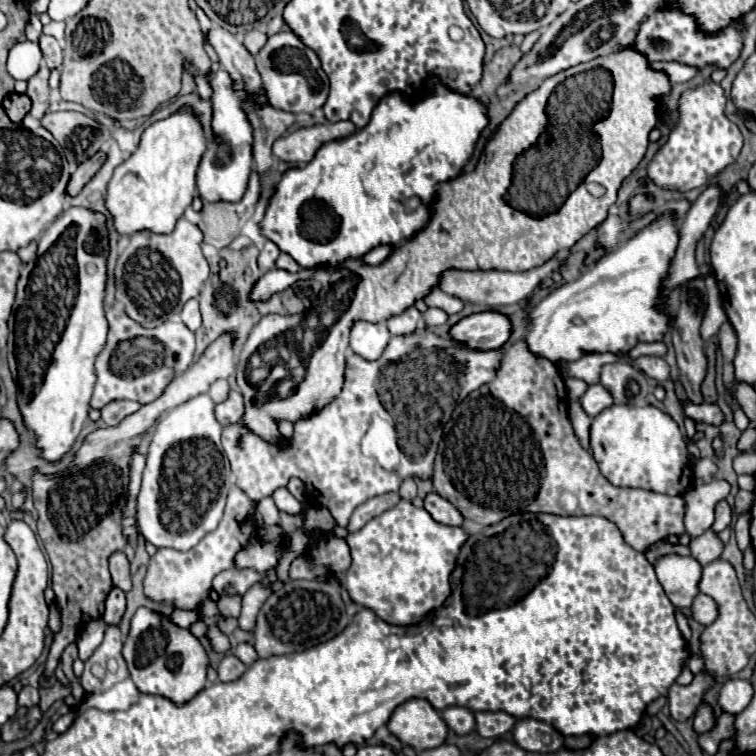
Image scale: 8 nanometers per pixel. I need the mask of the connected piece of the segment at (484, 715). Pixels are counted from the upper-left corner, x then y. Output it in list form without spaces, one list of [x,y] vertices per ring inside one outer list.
[[[477,712],[475,714],[475,728],[483,738],[497,738],[505,732],[513,730],[517,718],[509,716],[507,712]]]

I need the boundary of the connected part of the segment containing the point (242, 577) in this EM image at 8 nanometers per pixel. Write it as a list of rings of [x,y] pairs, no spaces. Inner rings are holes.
[[[243,568],[243,570],[237,570],[235,574],[231,574],[231,582],[233,582],[233,586],[235,586],[235,592],[237,594],[243,594],[249,586],[253,586],[253,584],[257,584],[257,582],[261,582],[261,572],[257,572],[257,570],[253,570],[253,568]]]

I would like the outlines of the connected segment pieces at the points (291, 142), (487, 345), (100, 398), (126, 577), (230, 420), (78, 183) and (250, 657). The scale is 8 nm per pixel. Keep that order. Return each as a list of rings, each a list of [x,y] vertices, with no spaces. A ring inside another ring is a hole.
[[[349,120],[341,122],[327,122],[327,124],[313,124],[307,128],[297,128],[295,132],[289,132],[281,136],[273,144],[273,154],[285,162],[293,164],[307,164],[313,160],[315,152],[329,140],[339,140],[355,132],[355,124],[349,124]]]
[[[495,310],[479,312],[463,318],[451,328],[451,338],[473,350],[501,348],[511,334],[511,320]]]
[[[107,310],[109,320],[109,336],[105,350],[99,354],[95,368],[97,368],[97,382],[93,388],[91,406],[103,408],[115,398],[129,398],[139,404],[153,402],[163,394],[167,384],[183,374],[187,366],[193,362],[195,352],[195,336],[181,320],[167,320],[157,328],[145,328],[125,316],[121,310]]]
[[[113,552],[113,556],[109,558],[109,572],[111,572],[111,580],[115,586],[119,586],[123,592],[131,590],[131,574],[129,574],[129,560],[125,556],[125,552]]]
[[[237,390],[229,392],[229,398],[215,406],[215,418],[221,426],[229,426],[239,422],[243,416],[243,396]]]
[[[95,152],[89,160],[85,160],[83,164],[79,164],[79,168],[75,170],[75,174],[71,176],[69,180],[69,186],[67,186],[67,192],[71,196],[79,194],[79,190],[95,176],[95,172],[101,168],[101,164],[107,160],[107,154],[105,152]]]
[[[239,644],[233,654],[235,654],[243,664],[247,664],[247,666],[251,666],[251,664],[257,660],[257,652],[255,652],[255,648],[253,648],[251,644]]]

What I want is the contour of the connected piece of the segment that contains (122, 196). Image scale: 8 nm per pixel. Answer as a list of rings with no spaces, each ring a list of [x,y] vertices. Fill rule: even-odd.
[[[181,106],[165,120],[153,122],[141,134],[137,150],[115,168],[115,174],[107,188],[107,208],[113,214],[119,234],[133,234],[137,230],[153,230],[169,234],[175,222],[191,206],[197,188],[195,172],[199,160],[207,148],[207,138],[199,120],[189,106]]]

